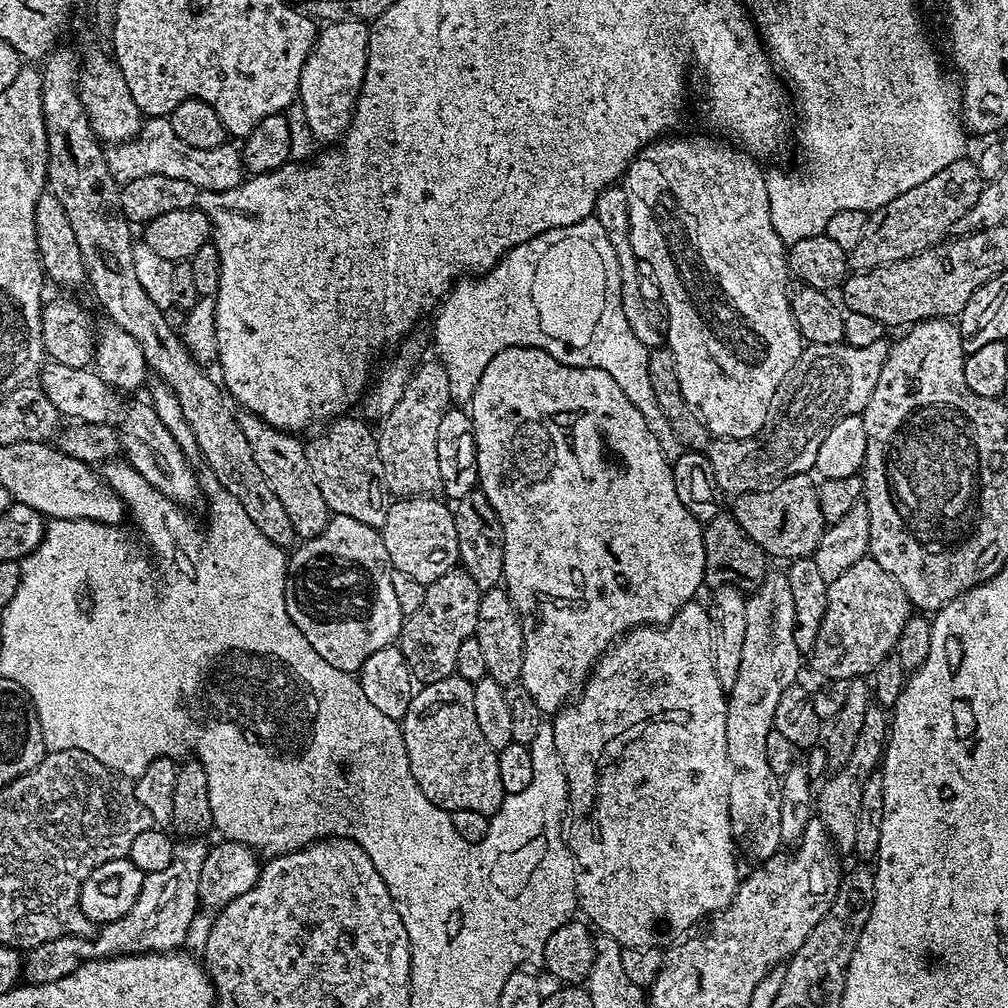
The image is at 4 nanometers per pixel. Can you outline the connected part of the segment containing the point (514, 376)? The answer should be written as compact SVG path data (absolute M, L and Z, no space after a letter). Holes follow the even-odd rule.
M507 348L494 358L490 358L490 366L478 381L478 390L474 390L474 398L470 405L472 425L476 431L476 453L478 454L479 491L490 498L490 506L494 506L494 514L498 514L498 522L502 526L504 539L504 579L503 587L512 600L512 607L524 615L524 657L522 658L522 674L519 683L534 698L538 710L544 714L555 714L565 707L583 688L596 661L612 647L614 641L623 636L629 628L645 626L662 626L678 614L682 606L693 603L697 599L696 591L704 580L706 573L706 549L704 546L705 529L699 520L692 516L690 510L679 501L672 477L672 465L662 454L662 446L658 446L658 438L650 434L650 426L646 418L626 398L622 386L606 374L606 370L597 368L575 368L566 366L550 354L537 348ZM604 444L620 456L620 464L612 461Z

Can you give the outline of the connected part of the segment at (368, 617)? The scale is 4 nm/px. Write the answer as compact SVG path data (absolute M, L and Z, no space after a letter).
M333 515L326 530L303 541L287 557L286 563L286 614L290 614L290 622L302 630L306 642L310 642L310 646L314 646L314 650L318 650L318 654L330 662L330 666L343 672L359 673L370 654L399 641L404 615L402 610L398 610L398 598L394 598L394 585L390 582L390 574L394 569L388 562L386 546L377 529L362 522L354 522L354 518Z

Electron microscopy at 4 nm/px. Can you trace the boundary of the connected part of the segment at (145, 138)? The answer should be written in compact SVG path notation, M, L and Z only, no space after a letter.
M153 116L140 125L140 132L125 144L114 144L107 149L106 163L117 184L123 186L134 178L146 178L146 174L162 174L166 178L182 178L196 189L206 192L225 192L242 183L242 156L239 151L198 150L186 146L170 126L167 118Z

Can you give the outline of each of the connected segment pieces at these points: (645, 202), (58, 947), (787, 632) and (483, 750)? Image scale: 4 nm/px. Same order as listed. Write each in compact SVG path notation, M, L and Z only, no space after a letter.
M669 135L652 141L635 156L622 177L622 186L626 190L626 198L630 202L630 246L634 246L634 254L645 269L652 271L656 279L656 288L664 299L664 308L668 311L668 332L666 328L666 347L674 354L674 362L678 370L678 382L682 386L682 394L686 394L686 402L699 412L709 433L716 438L741 440L747 436L758 436L764 431L774 408L776 394L784 377L788 374L793 360L798 359L802 347L802 337L794 322L792 302L790 299L790 273L786 246L782 238L778 238L778 230L770 222L770 198L766 172L759 168L757 157L745 152L743 147L732 142L719 144L716 140L695 140L692 136Z
M200 838L179 841L178 854L173 855L166 870L149 872L142 882L138 900L122 918L103 925L91 938L63 936L37 948L27 949L22 960L22 976L29 985L46 986L70 974L85 960L106 960L109 956L138 956L146 952L175 952L188 936L198 909L198 874L206 862L209 845Z
M787 571L772 572L760 585L756 588L756 593L748 596L748 605L746 606L746 639L742 646L742 666L738 670L738 678L734 682L734 686L727 693L728 713L726 714L726 746L730 754L730 762L732 763L732 781L730 782L730 822L732 823L732 835L738 838L739 843L748 852L768 852L764 854L776 854L781 851L782 841L782 790L780 789L781 777L774 774L774 770L770 770L770 762L766 762L766 734L774 731L772 719L776 713L778 706L778 698L782 698L782 690L786 690L790 685L797 683L800 672L800 660L802 653L798 650L798 646L794 646L794 630L796 629L796 615L794 614L794 598L790 595L790 582L788 581Z
M455 674L442 678L442 682L430 682L423 685L413 695L410 706L402 721L406 758L418 790L434 802L434 806L451 814L458 810L474 810L489 818L496 815L502 806L505 792L502 790L502 777L498 775L497 749L486 742L482 730L478 727L478 717L474 715L473 681Z

